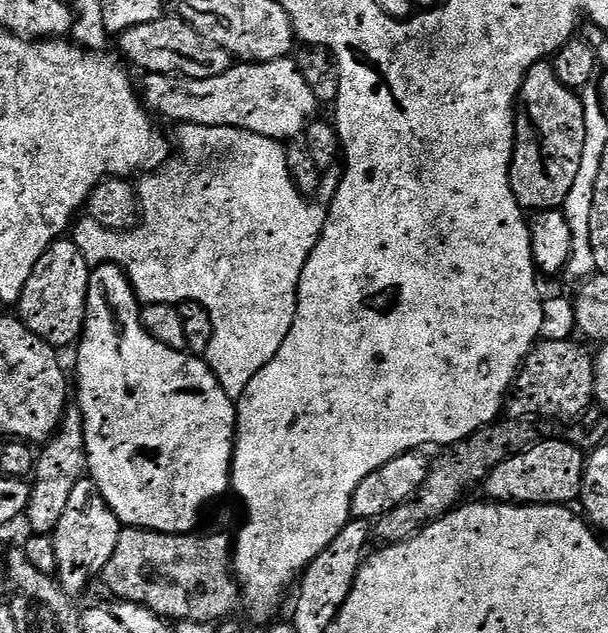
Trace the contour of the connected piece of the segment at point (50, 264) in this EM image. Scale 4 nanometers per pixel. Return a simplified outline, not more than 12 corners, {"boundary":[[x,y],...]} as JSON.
{"boundary":[[70,238],[35,262],[19,319],[58,350],[85,328],[91,263]]}

